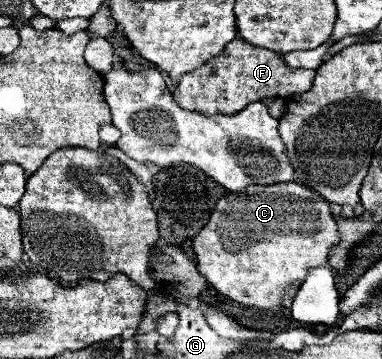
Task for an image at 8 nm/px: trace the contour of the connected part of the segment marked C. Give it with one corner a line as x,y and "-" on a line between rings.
289,181
275,185
249,185
239,193
227,193
221,197
207,225
193,239
193,251
197,255
199,273
205,275
209,285
213,285
223,297
243,307
273,311
283,307
285,289
289,285
301,285
309,269
327,263
329,251
333,245
337,245
337,241
337,223
331,215
329,203
321,199
319,193
309,191
309,187

